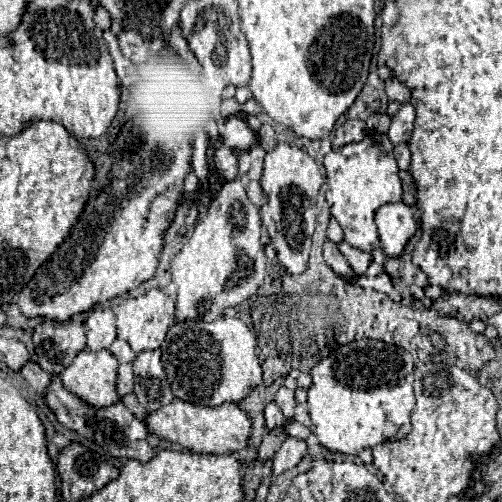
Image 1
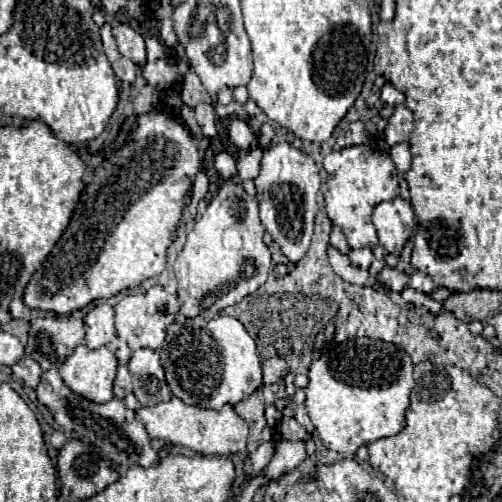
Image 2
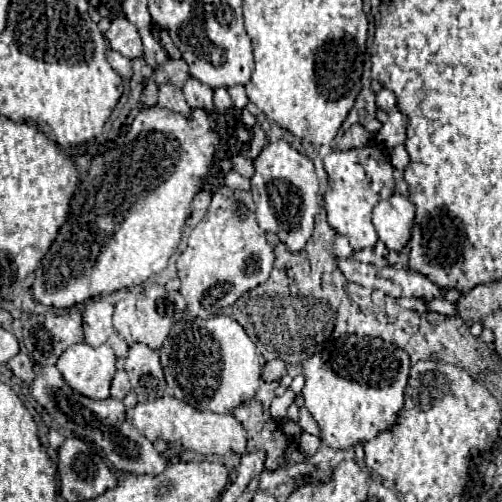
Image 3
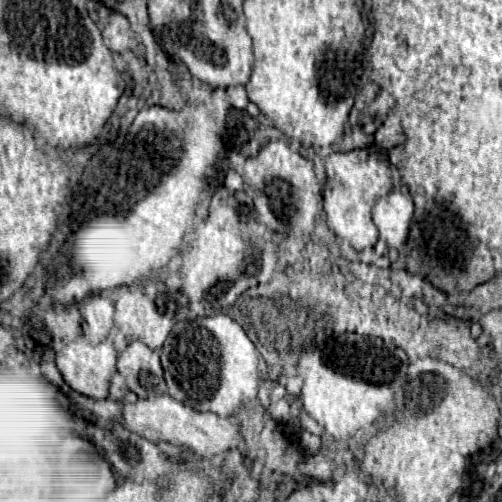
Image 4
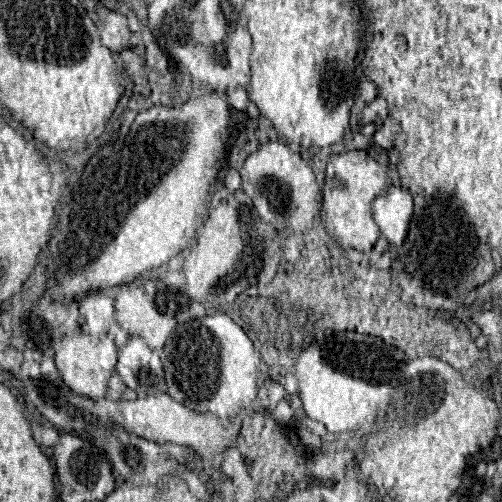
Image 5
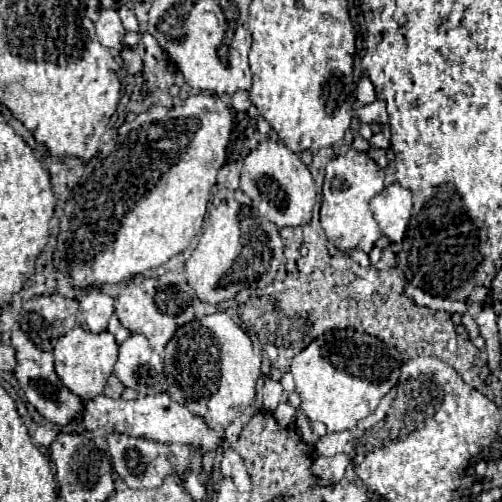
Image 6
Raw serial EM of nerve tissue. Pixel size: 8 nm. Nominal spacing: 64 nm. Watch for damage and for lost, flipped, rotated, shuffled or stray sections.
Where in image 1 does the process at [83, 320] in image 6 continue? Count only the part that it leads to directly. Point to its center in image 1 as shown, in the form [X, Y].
[100, 324]

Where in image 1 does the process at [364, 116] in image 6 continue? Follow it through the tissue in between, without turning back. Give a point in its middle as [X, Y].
[396, 92]

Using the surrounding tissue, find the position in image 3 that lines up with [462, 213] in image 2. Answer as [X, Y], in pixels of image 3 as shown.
[462, 213]

